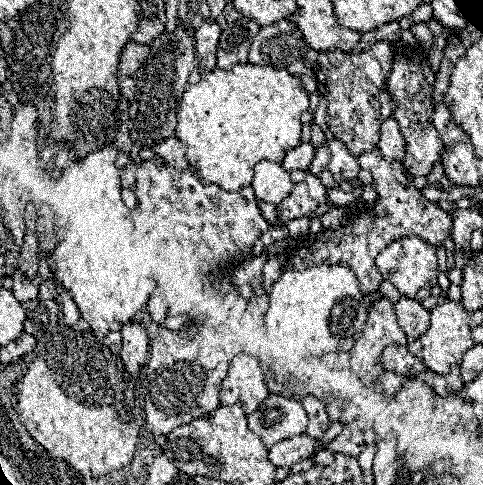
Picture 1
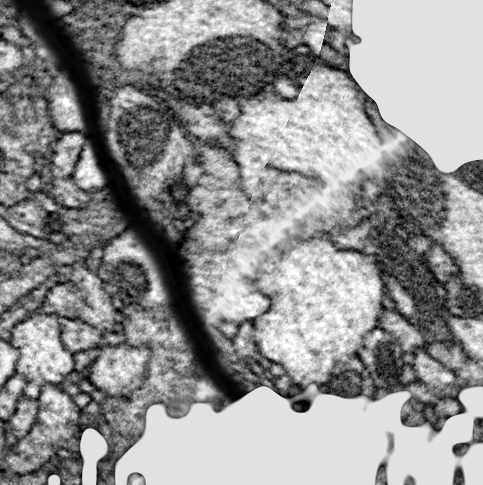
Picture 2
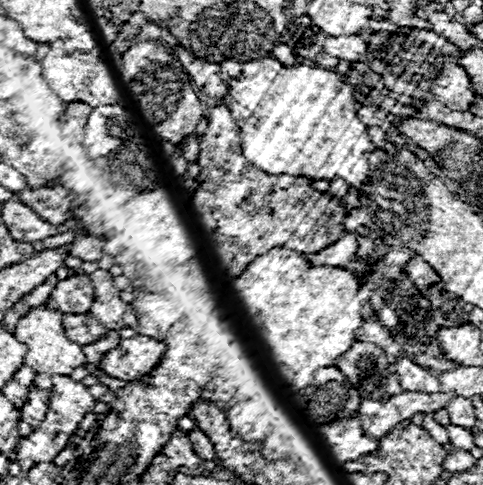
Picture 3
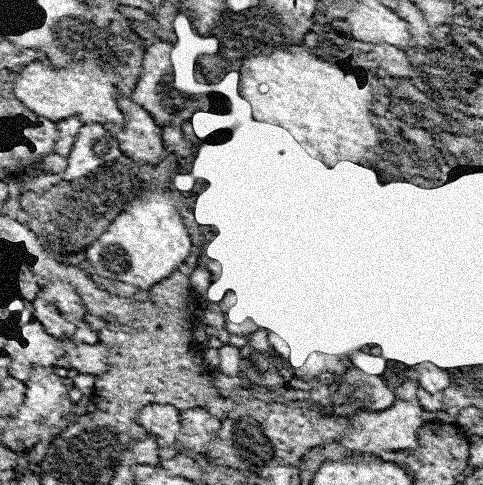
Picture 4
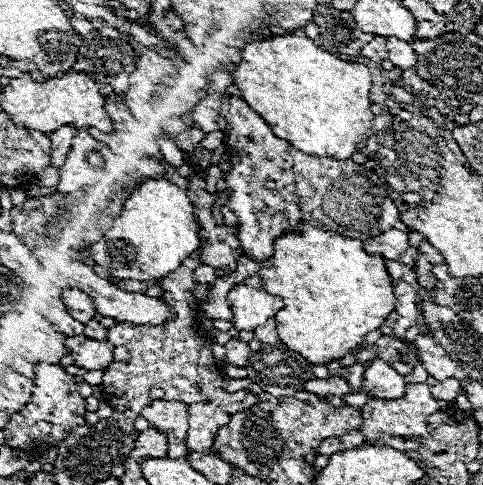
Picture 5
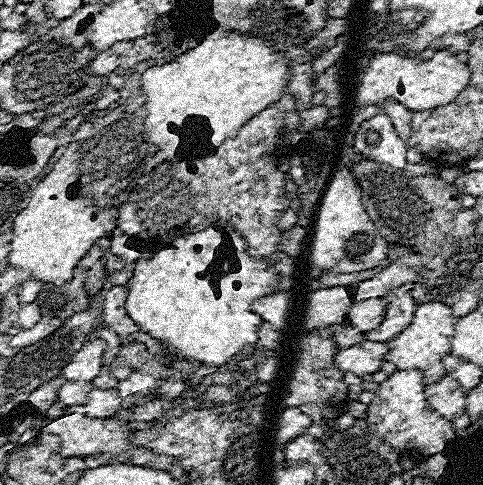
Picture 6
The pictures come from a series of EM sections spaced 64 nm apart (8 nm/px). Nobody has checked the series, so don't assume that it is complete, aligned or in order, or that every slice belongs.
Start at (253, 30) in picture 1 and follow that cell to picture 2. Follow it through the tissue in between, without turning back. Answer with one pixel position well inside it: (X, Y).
(382, 354)

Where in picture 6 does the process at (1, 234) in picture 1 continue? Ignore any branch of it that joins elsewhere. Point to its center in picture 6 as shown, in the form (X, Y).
(42, 74)

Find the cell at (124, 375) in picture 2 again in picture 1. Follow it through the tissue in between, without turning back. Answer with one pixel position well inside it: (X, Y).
(410, 263)

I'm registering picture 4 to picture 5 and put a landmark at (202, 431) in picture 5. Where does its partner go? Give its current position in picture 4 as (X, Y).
(191, 437)

